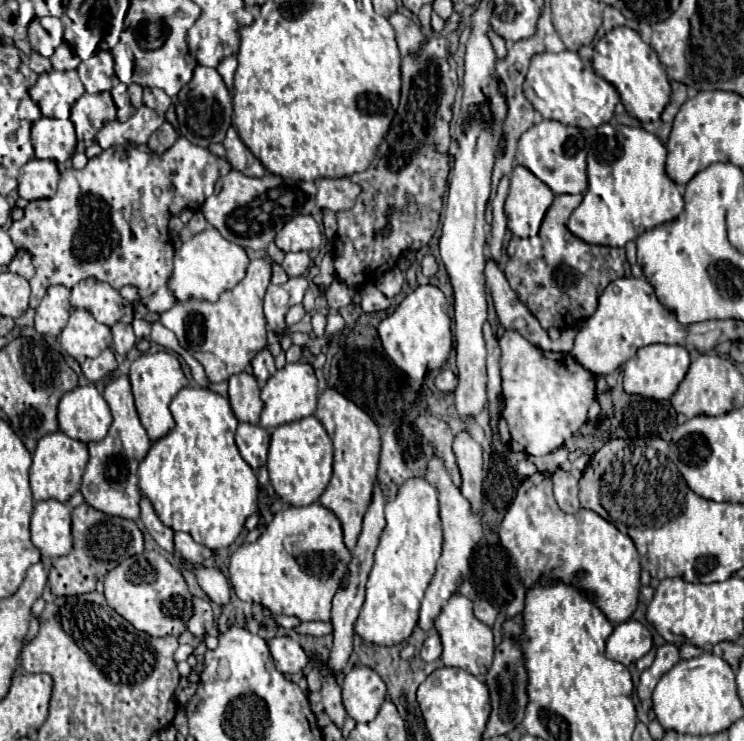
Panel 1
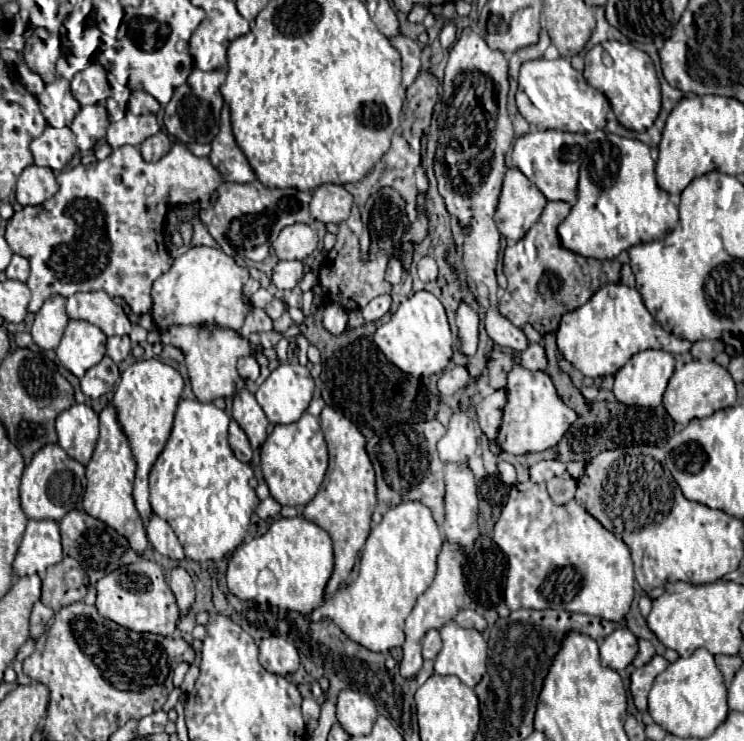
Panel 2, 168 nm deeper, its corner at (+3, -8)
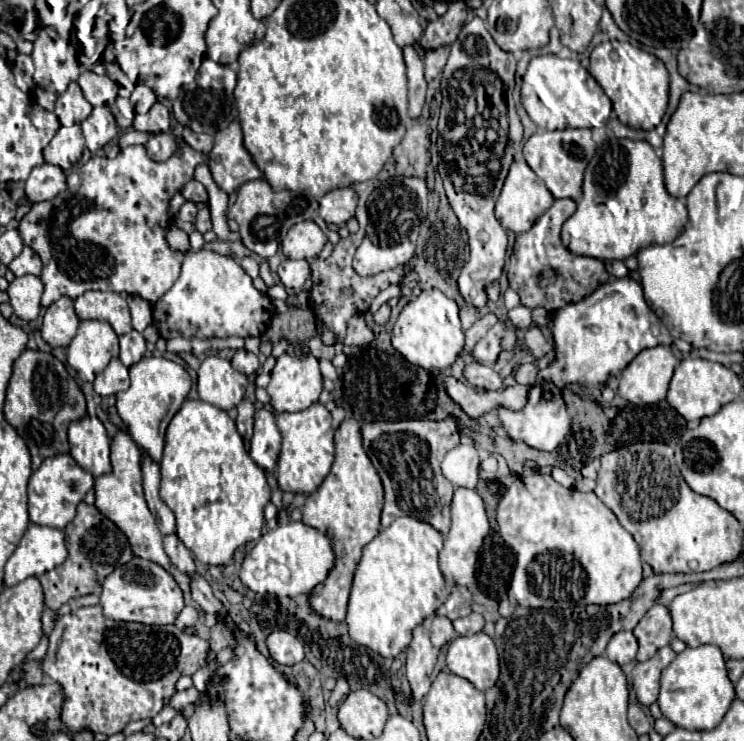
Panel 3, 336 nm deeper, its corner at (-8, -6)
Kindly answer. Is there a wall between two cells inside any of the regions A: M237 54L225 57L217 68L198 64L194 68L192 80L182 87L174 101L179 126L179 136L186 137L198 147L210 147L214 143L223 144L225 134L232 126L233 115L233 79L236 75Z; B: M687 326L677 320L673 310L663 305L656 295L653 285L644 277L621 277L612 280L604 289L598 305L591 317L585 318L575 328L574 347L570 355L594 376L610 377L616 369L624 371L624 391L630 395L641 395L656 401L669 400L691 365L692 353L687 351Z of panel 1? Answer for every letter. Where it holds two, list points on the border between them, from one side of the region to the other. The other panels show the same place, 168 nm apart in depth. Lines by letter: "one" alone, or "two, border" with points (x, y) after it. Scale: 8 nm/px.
A: two, border (216, 68), (215, 70), (231, 93)
B: two, border (685, 347), (674, 343), (657, 342), (644, 345), (621, 369)

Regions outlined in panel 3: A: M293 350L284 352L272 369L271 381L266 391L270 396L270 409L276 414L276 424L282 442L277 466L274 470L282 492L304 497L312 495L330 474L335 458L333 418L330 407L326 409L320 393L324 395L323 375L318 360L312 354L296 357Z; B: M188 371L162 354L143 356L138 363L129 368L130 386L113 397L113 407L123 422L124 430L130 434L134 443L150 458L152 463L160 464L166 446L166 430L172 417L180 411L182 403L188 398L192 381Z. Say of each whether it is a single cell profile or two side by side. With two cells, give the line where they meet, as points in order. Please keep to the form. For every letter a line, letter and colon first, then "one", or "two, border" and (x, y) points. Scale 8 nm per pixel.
A: two, border (321, 400), (297, 412), (280, 412), (276, 415)
B: one

